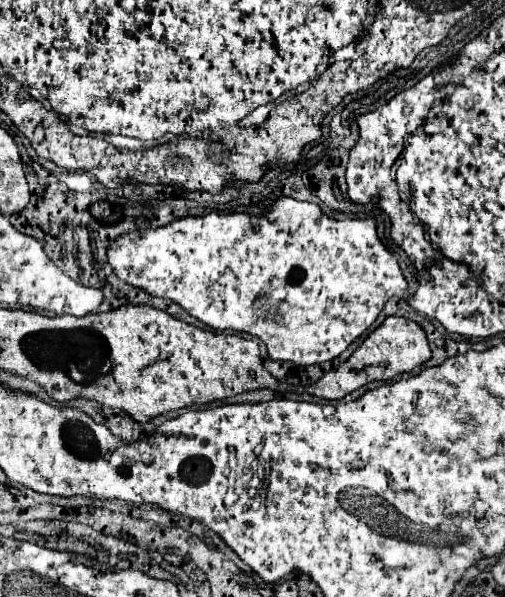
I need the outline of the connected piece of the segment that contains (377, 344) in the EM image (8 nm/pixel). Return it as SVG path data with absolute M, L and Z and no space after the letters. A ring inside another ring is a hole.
M388 316L356 350L354 354L340 364L338 368L326 372L318 382L308 386L308 394L326 398L326 400L340 400L348 392L378 380L392 380L398 374L410 372L416 366L430 360L430 346L426 340L426 332L412 320L400 316Z

